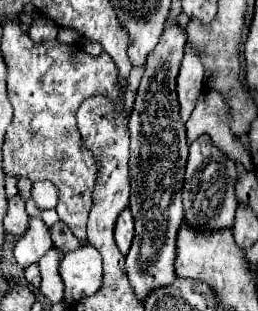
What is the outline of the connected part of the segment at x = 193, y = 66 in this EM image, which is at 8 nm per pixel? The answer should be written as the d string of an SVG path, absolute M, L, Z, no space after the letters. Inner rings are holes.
M186 45L186 55L178 73L178 101L182 121L188 121L202 89L204 89L204 67L196 55L196 49Z

